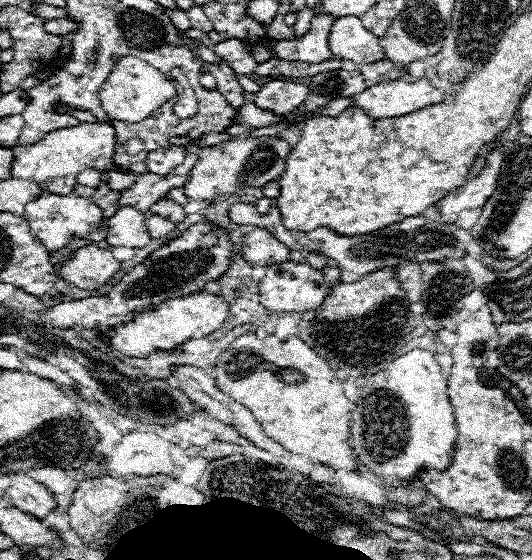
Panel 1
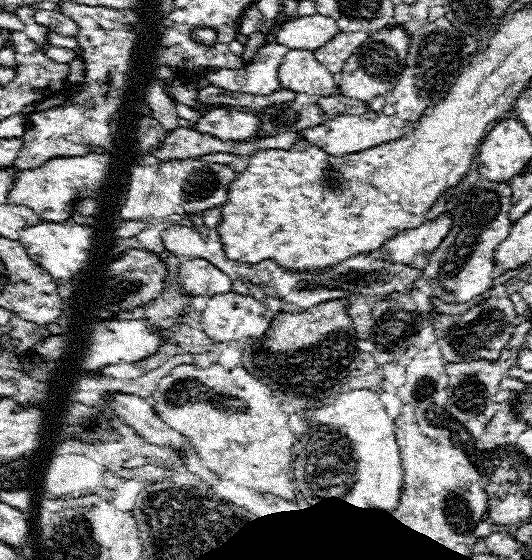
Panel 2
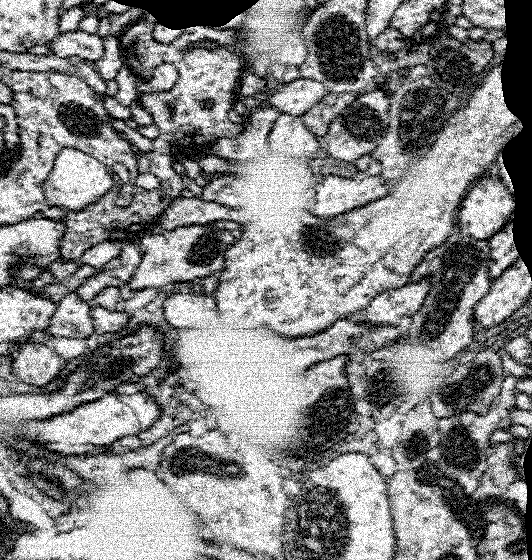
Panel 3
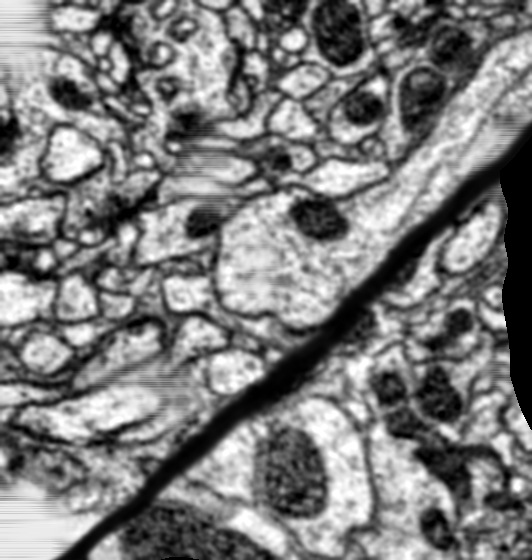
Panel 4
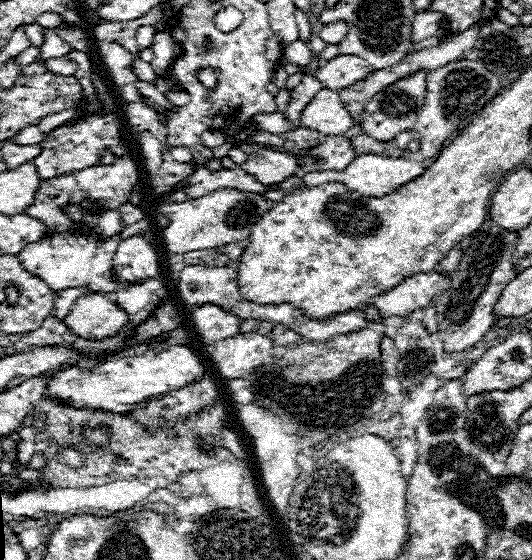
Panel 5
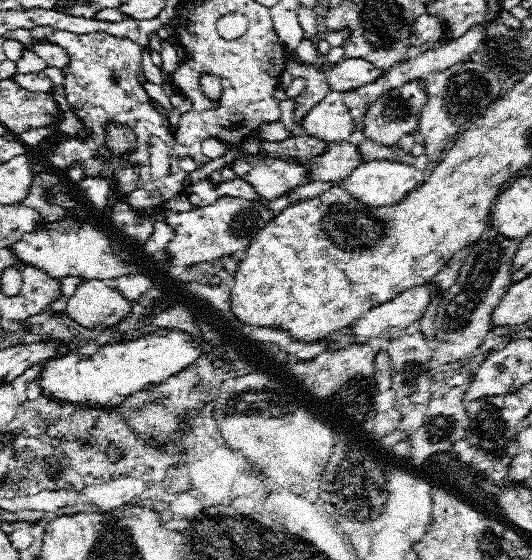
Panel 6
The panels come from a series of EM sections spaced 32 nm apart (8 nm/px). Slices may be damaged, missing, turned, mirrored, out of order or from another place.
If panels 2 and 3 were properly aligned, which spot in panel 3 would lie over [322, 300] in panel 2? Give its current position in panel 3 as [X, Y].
[316, 363]

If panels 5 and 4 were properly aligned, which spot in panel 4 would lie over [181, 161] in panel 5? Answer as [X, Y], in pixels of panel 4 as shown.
[146, 170]

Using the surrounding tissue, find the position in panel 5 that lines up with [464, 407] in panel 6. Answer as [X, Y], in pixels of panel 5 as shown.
[466, 398]

